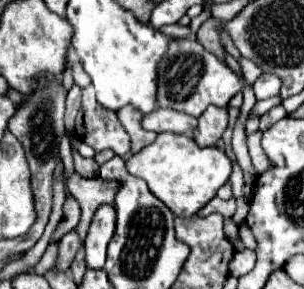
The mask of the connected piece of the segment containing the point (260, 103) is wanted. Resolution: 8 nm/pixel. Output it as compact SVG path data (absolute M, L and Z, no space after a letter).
M275 96L275 98L267 98L267 100L257 100L255 102L255 106L253 106L253 110L249 112L249 118L257 118L257 116L261 116L261 114L265 114L267 110L271 110L273 106L277 106L281 102L281 98L279 96Z

